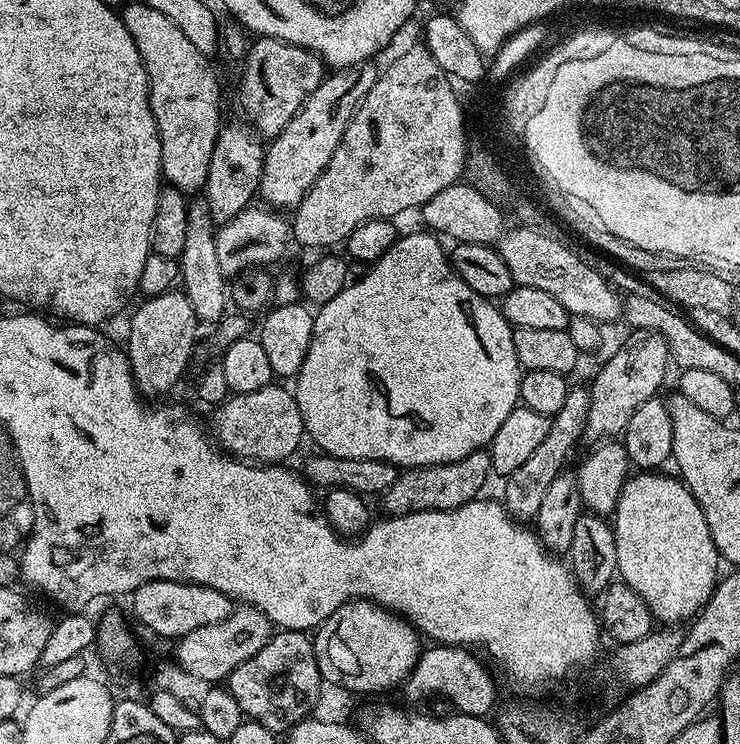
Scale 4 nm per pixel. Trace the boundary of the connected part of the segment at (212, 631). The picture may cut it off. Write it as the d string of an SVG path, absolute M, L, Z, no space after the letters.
M247 606L233 607L232 613L222 622L210 622L210 626L198 626L190 634L175 641L174 660L178 668L190 675L192 679L206 679L211 682L227 681L228 676L239 664L246 662L262 646L266 646L269 636L273 635L274 626L256 608Z

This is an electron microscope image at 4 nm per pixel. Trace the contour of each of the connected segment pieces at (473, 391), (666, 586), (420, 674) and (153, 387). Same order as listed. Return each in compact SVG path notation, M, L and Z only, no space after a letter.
M428 230L412 232L409 236L401 235L382 258L367 269L361 280L353 279L340 293L325 304L319 305L312 321L312 337L306 350L306 358L300 371L294 377L294 395L298 410L302 414L304 431L307 439L317 444L321 453L338 458L374 458L382 462L395 464L397 469L425 468L446 462L458 462L466 454L474 454L479 448L487 449L492 443L498 426L510 418L510 414L520 404L520 377L522 369L518 354L514 354L512 325L499 307L482 294L474 294L462 278L452 268L452 262L446 248L443 248L441 237Z
M644 470L639 474L629 475L624 484L614 513L618 546L616 571L619 579L630 585L640 595L642 602L646 602L646 606L652 611L653 621L664 626L680 626L683 625L683 620L691 621L712 597L712 591L718 583L716 571L722 565L722 557L716 551L710 526L706 526L706 518L698 502L683 480L675 475L663 476L662 473L660 470Z
M455 643L428 647L421 651L414 670L402 685L405 698L428 700L431 696L444 695L456 707L453 709L457 713L487 717L492 703L496 700L496 680L484 669L485 661L475 651L457 646Z
M169 290L140 300L128 324L126 355L136 391L144 398L164 398L188 368L196 346L198 321L190 298L182 290Z

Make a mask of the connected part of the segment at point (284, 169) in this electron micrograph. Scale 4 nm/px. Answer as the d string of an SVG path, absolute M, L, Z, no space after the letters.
M365 62L341 68L325 75L324 81L306 98L306 102L290 118L290 122L277 136L271 137L264 154L258 196L273 210L294 210L306 198L310 186L334 158L342 134L356 112L364 95L374 86L378 75L375 63Z

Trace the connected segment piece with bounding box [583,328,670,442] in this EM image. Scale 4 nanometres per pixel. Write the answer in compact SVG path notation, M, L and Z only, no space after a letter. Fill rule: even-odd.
M641 328L629 333L624 345L601 366L600 373L590 383L583 435L585 441L604 442L609 438L619 437L630 418L634 418L634 410L638 410L642 402L653 399L659 393L656 391L664 384L664 375L670 369L666 338L662 338L662 334Z

